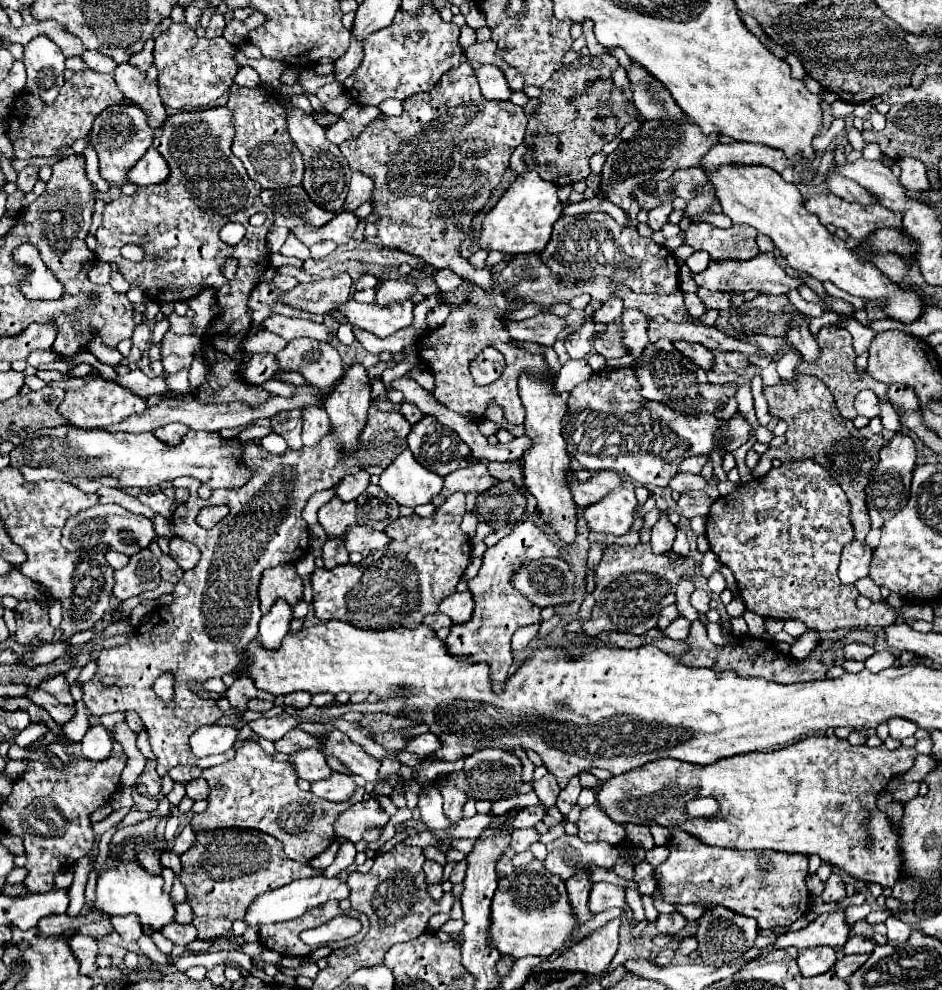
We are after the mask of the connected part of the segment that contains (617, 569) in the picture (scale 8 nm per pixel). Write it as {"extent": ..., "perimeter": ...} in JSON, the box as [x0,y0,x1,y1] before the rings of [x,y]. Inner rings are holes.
{"extent":[582,544,694,636],"perimeter":[[[650,544],[630,546],[608,546],[596,568],[596,604],[592,608],[592,618],[584,622],[582,630],[588,636],[598,636],[600,632],[630,632],[644,634],[656,628],[658,614],[664,606],[676,602],[676,584],[682,576],[694,576],[694,562],[688,558],[670,560],[666,554],[652,554]]]}

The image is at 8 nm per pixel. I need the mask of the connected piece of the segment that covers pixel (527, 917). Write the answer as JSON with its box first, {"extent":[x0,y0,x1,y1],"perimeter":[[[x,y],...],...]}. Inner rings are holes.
{"extent":[490,860,580,958],"perimeter":[[[532,860],[526,866],[516,868],[510,876],[498,882],[492,900],[492,926],[490,944],[504,956],[540,956],[550,958],[564,948],[566,942],[578,942],[574,934],[580,930],[578,918],[570,906],[566,886],[562,878],[550,874],[540,860]]]}

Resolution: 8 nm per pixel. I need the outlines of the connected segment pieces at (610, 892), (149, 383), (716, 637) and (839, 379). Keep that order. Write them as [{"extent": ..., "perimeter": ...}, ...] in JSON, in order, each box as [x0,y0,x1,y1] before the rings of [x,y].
[{"extent":[588,882,638,926],"perimeter":[[[596,882],[596,884],[592,884],[588,906],[590,906],[590,910],[594,914],[604,912],[604,910],[610,910],[610,908],[620,908],[628,916],[630,926],[636,926],[638,924],[634,920],[634,916],[632,916],[630,906],[626,904],[626,892],[624,892],[624,888],[620,888],[616,884],[608,884],[608,882]]]},{"extent":[118,369,167,399],"perimeter":[[[139,369],[130,370],[125,375],[118,375],[118,380],[121,386],[130,389],[144,399],[153,394],[164,393],[167,388],[165,380],[161,378],[150,379]]]},{"extent":[705,620,726,646],"perimeter":[[[707,620],[705,626],[708,638],[713,644],[716,644],[716,646],[724,646],[724,644],[726,644],[726,640],[724,640],[722,636],[721,628],[718,623]]]},{"extent":[794,324,878,420],"perimeter":[[[826,324],[820,328],[818,336],[816,336],[816,342],[820,346],[820,358],[816,362],[806,362],[804,358],[800,358],[798,366],[794,368],[796,374],[812,374],[816,378],[820,378],[828,390],[832,392],[834,400],[836,400],[836,406],[840,410],[840,414],[844,418],[850,418],[854,420],[856,418],[856,410],[854,410],[854,398],[860,390],[864,388],[870,388],[870,386],[876,386],[878,382],[872,380],[868,374],[860,376],[856,372],[856,354],[854,354],[854,348],[852,348],[852,336],[846,328],[840,328],[840,326],[832,326],[832,324]]]}]

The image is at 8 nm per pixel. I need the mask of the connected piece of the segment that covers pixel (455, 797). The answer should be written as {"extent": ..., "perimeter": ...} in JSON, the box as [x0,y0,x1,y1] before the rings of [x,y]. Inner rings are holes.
{"extent":[440,786,466,822],"perimeter":[[[446,786],[440,790],[442,796],[444,796],[444,814],[452,820],[452,822],[458,822],[462,818],[462,806],[466,804],[466,794],[460,792],[458,788],[454,786]]]}

